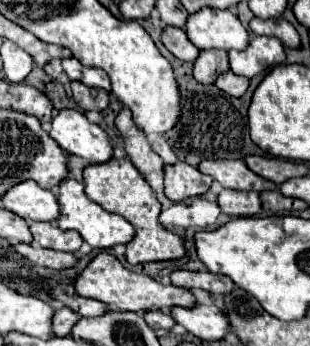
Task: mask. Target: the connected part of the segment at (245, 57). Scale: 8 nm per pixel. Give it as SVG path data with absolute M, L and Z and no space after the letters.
M256 36L246 50L242 52L228 52L230 56L230 70L238 76L254 78L256 74L278 66L286 60L284 46L272 36Z

